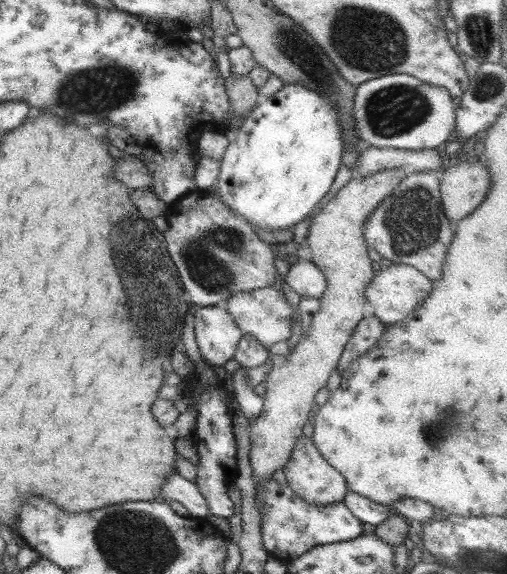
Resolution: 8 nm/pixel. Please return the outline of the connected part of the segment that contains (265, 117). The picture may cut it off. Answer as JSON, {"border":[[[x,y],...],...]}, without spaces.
{"border":[[[283,84],[273,97],[260,98],[259,103],[249,112],[248,117],[240,123],[240,127],[236,129],[236,134],[230,137],[230,142],[226,146],[224,153],[219,159],[219,175],[215,186],[218,188],[218,196],[224,205],[228,205],[230,211],[239,218],[242,218],[246,223],[256,225],[260,229],[287,229],[292,228],[295,223],[298,223],[305,215],[309,214],[316,203],[320,202],[328,189],[333,183],[337,169],[342,167],[341,155],[343,152],[343,137],[341,136],[341,127],[336,116],[334,107],[328,103],[326,97],[320,97],[314,90],[308,89],[300,84]]]}

